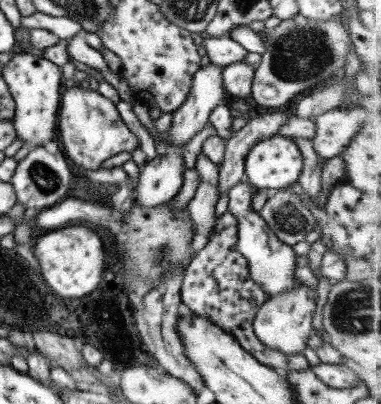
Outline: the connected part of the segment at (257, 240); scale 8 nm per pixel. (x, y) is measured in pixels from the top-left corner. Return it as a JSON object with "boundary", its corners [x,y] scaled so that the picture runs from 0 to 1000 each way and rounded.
{"boundary":[[[638,433],[625,455],[601,468],[593,527],[601,527],[622,547],[617,619],[648,644],[654,688],[680,705],[685,718],[696,720],[698,738],[706,740],[714,730],[738,725],[785,698],[772,683],[780,631],[769,626],[764,609],[730,597],[727,587],[701,564],[690,540],[661,522],[656,510],[664,488],[667,478],[656,468],[656,455],[646,446],[646,436]]]}

